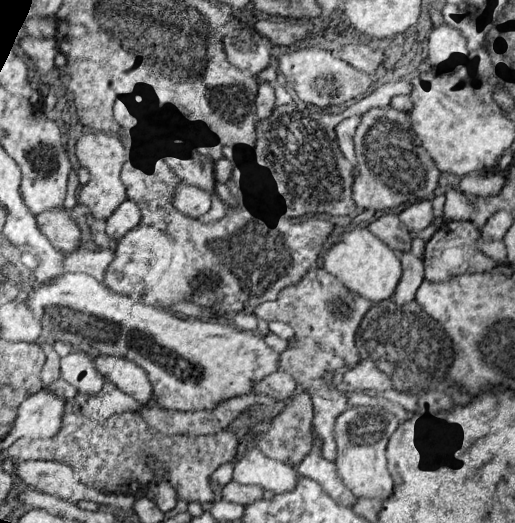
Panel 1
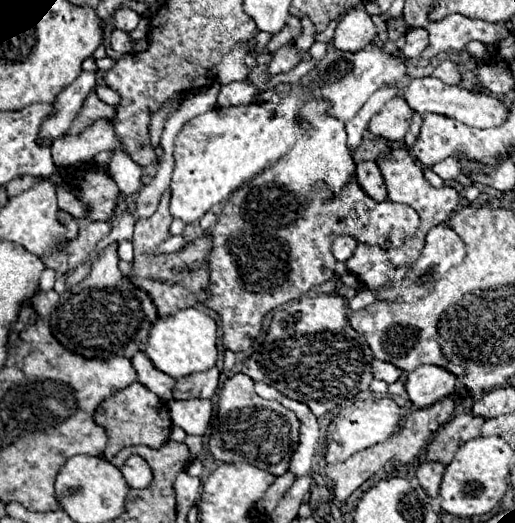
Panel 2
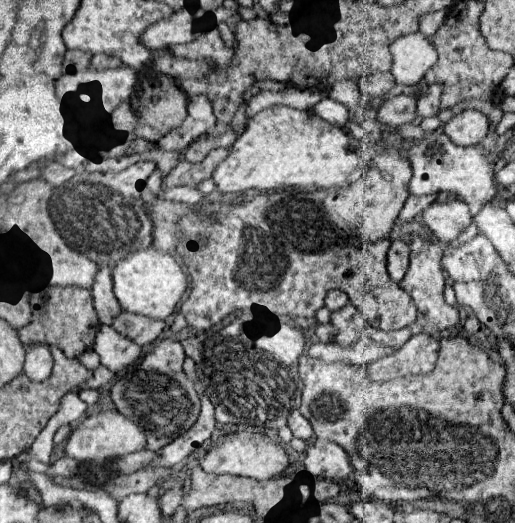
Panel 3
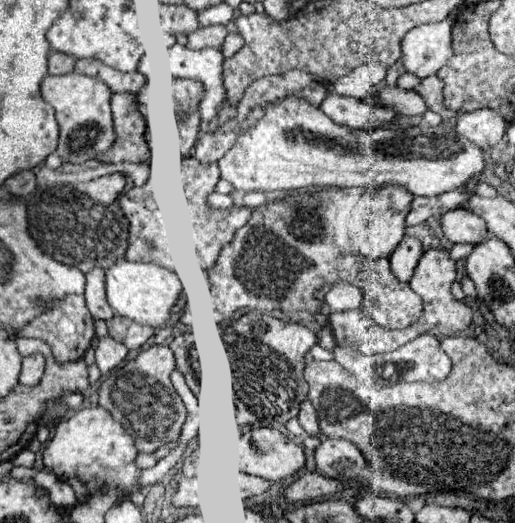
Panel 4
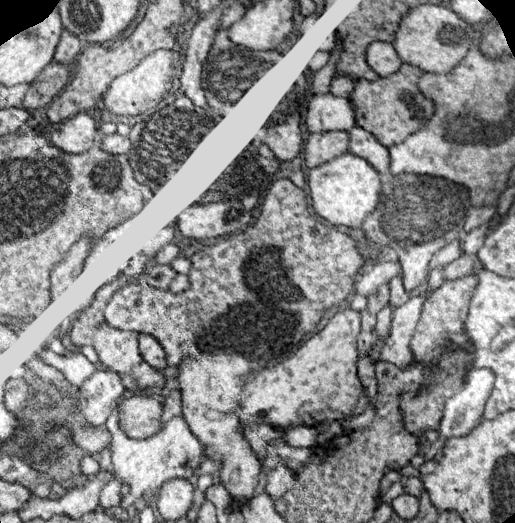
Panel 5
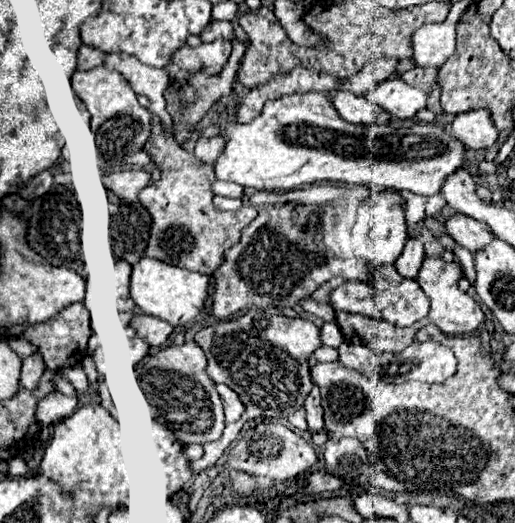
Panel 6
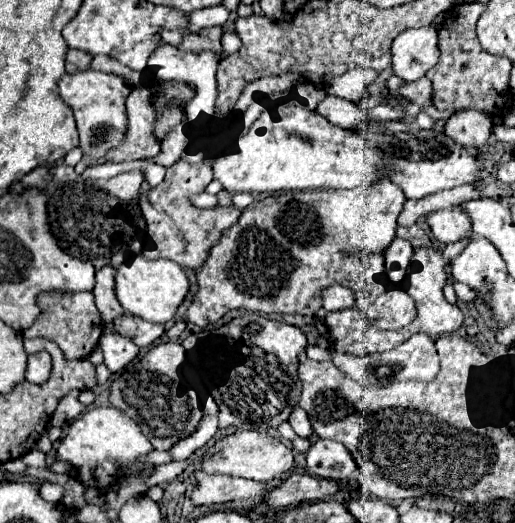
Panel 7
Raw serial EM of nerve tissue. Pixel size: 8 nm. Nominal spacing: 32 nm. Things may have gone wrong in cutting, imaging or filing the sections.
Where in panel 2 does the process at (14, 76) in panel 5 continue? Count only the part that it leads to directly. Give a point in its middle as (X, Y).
(475, 481)

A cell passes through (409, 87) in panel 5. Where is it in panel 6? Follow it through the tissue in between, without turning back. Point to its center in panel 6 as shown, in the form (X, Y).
(62, 341)

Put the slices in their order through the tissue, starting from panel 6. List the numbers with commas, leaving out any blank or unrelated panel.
6, 1, 4, 7, 2, 3, 5

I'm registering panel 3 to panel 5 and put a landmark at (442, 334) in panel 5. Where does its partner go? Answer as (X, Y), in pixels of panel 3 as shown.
(153, 101)

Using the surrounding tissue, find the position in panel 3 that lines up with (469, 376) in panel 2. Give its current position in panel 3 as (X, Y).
(366, 476)

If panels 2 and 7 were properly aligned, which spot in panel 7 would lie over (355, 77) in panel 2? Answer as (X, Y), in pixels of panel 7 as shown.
(443, 165)

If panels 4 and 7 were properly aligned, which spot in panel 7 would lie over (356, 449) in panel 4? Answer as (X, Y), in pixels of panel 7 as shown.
(348, 450)

